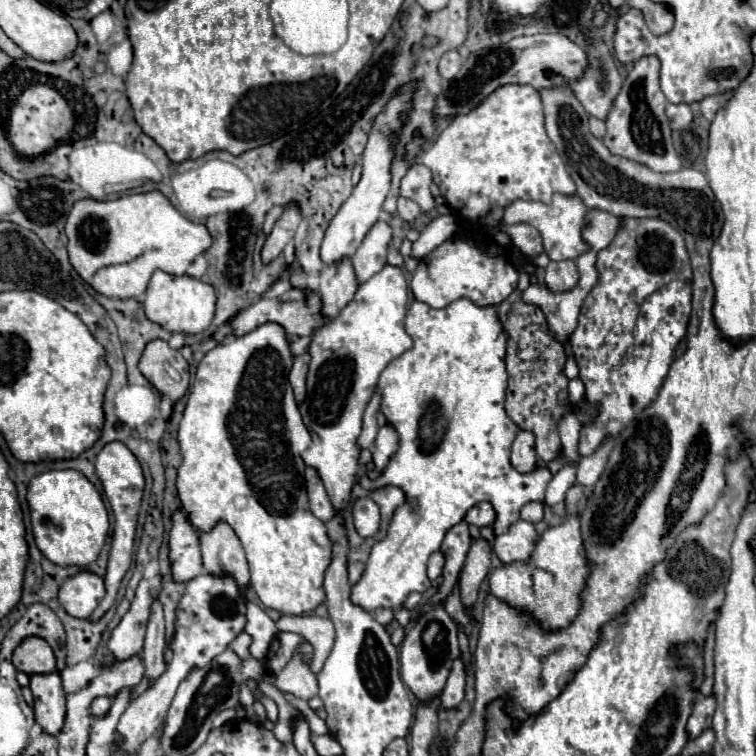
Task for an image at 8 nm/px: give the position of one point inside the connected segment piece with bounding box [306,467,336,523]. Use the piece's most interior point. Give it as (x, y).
(320, 505)

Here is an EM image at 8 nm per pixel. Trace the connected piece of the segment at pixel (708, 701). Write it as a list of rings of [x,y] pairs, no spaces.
[[[714,695],[700,697],[700,699],[694,703],[694,711],[692,711],[692,715],[690,715],[690,719],[688,719],[688,725],[686,725],[690,739],[694,739],[694,737],[698,737],[702,731],[710,729],[714,711],[716,711],[716,699],[714,699]]]

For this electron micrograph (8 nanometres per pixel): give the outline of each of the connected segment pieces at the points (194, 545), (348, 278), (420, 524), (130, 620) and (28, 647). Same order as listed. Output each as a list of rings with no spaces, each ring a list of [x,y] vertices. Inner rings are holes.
[[[182,509],[172,515],[172,529],[168,537],[168,547],[170,547],[168,557],[172,565],[174,583],[184,583],[204,571],[198,535],[200,535],[198,529],[190,523],[188,515]]]
[[[344,257],[332,265],[326,265],[320,273],[320,297],[322,297],[322,313],[332,319],[346,307],[346,303],[354,297],[358,289],[358,277],[350,257]]]
[[[458,299],[444,309],[432,309],[426,303],[414,301],[406,315],[406,331],[414,341],[414,347],[404,355],[396,357],[380,375],[378,389],[382,389],[382,407],[386,421],[396,429],[400,441],[396,453],[390,457],[388,467],[376,480],[360,479],[364,489],[373,491],[387,485],[400,487],[406,495],[406,503],[400,505],[392,519],[388,533],[382,541],[378,541],[368,557],[366,571],[362,579],[352,587],[350,601],[360,605],[364,611],[374,611],[378,607],[386,609],[400,609],[406,597],[412,591],[424,593],[430,587],[430,579],[426,575],[428,557],[440,549],[444,535],[450,527],[458,525],[468,509],[472,509],[480,501],[492,503],[496,509],[494,533],[502,535],[510,523],[518,521],[522,505],[530,501],[544,501],[544,491],[552,473],[548,467],[538,467],[534,473],[518,473],[510,463],[510,445],[520,429],[504,411],[504,393],[506,393],[506,367],[504,367],[504,353],[506,353],[506,333],[498,323],[496,307],[478,307],[466,299]],[[436,402],[446,419],[444,435],[438,447],[425,452],[420,447],[418,428],[422,415],[426,413],[430,403]]]
[[[158,575],[152,579],[140,581],[130,611],[122,617],[122,621],[118,623],[118,627],[112,631],[112,635],[108,639],[108,655],[106,655],[108,665],[126,661],[126,659],[142,653],[146,623],[150,617],[150,605],[158,595],[160,595],[160,577]]]
[[[30,637],[24,639],[12,657],[12,663],[18,671],[26,673],[26,675],[46,675],[46,673],[54,673],[56,671],[56,659],[54,653],[50,649],[50,645],[40,639],[40,637]]]

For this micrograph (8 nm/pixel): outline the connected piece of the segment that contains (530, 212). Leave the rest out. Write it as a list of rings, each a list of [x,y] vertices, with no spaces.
[[[556,195],[550,203],[540,201],[514,201],[510,207],[506,207],[504,223],[516,225],[516,223],[530,223],[536,227],[542,235],[544,253],[550,257],[550,261],[564,261],[564,259],[578,259],[582,253],[590,249],[590,245],[582,239],[582,229],[586,227],[586,213],[588,207],[580,197],[564,197]]]

